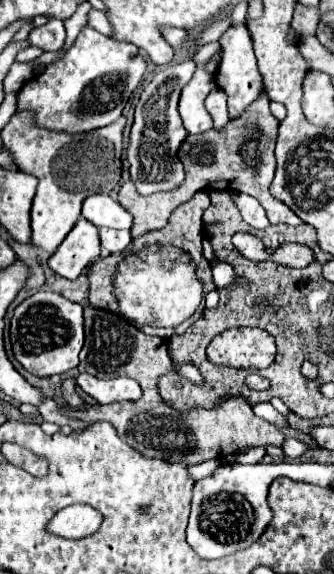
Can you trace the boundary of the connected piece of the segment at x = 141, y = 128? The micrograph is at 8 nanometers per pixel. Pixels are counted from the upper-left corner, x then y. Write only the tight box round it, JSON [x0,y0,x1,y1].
[128,61,196,195]

